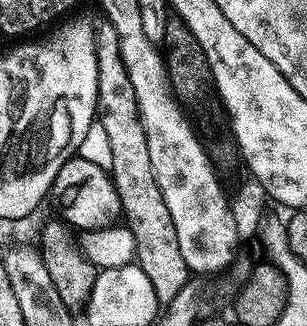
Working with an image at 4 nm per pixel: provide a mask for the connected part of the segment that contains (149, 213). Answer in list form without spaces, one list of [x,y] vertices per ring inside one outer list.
[[[104,23],[101,29],[95,30],[96,62],[98,63],[98,120],[105,127],[110,139],[113,163],[110,168],[112,180],[120,192],[120,203],[126,226],[137,241],[136,258],[142,271],[146,271],[146,279],[150,279],[150,287],[154,287],[154,295],[161,306],[170,305],[179,293],[189,288],[190,270],[186,259],[182,259],[182,250],[178,247],[178,231],[174,231],[174,219],[170,219],[170,211],[166,208],[166,199],[154,179],[154,167],[150,167],[150,147],[146,147],[146,131],[140,122],[138,103],[134,99],[134,87],[130,84],[130,75],[126,75],[126,63],[122,63],[122,51],[118,31],[111,23]]]

